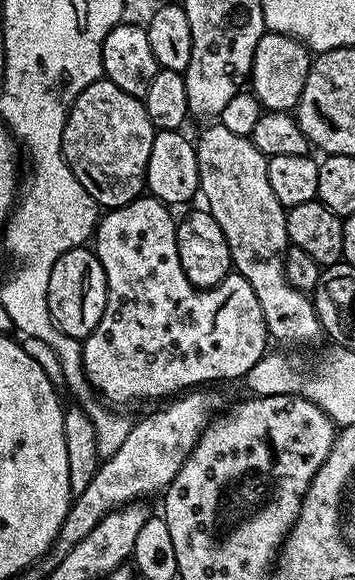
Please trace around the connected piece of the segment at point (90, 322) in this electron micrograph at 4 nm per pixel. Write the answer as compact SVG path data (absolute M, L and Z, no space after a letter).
M87 246L75 247L51 260L48 273L48 308L52 320L70 337L84 340L102 321L106 309L108 282L95 250Z

